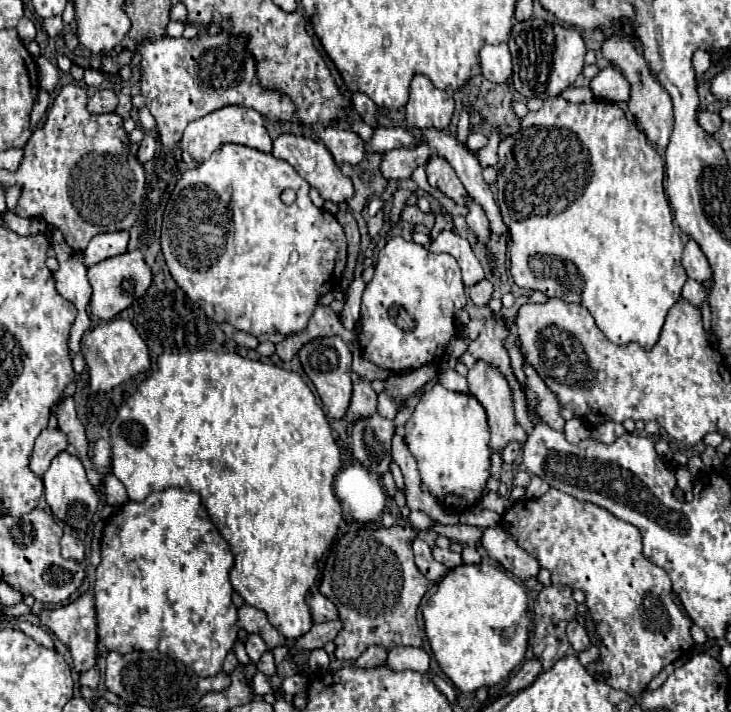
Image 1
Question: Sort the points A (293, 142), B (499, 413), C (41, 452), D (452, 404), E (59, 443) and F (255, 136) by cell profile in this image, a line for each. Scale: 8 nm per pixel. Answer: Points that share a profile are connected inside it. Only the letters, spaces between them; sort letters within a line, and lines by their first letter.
A
B
C E
D
F

